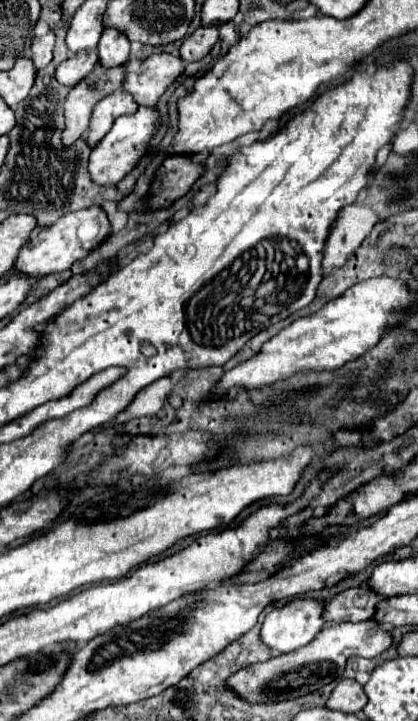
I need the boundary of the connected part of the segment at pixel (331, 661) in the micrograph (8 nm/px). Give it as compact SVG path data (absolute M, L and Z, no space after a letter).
M374 620L366 622L342 622L336 626L324 626L318 636L292 652L274 656L266 662L250 664L236 674L232 674L226 682L228 688L234 690L234 694L250 700L250 704L266 704L266 702L278 702L288 700L294 696L306 696L314 690L320 690L322 686L330 684L334 678L342 676L346 660L350 656L362 656L362 658L378 658L386 648L390 648L392 636L388 630L378 626Z

